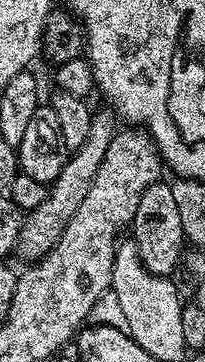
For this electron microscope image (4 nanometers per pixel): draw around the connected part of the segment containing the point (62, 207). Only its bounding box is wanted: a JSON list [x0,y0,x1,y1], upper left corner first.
[17,109,117,260]

